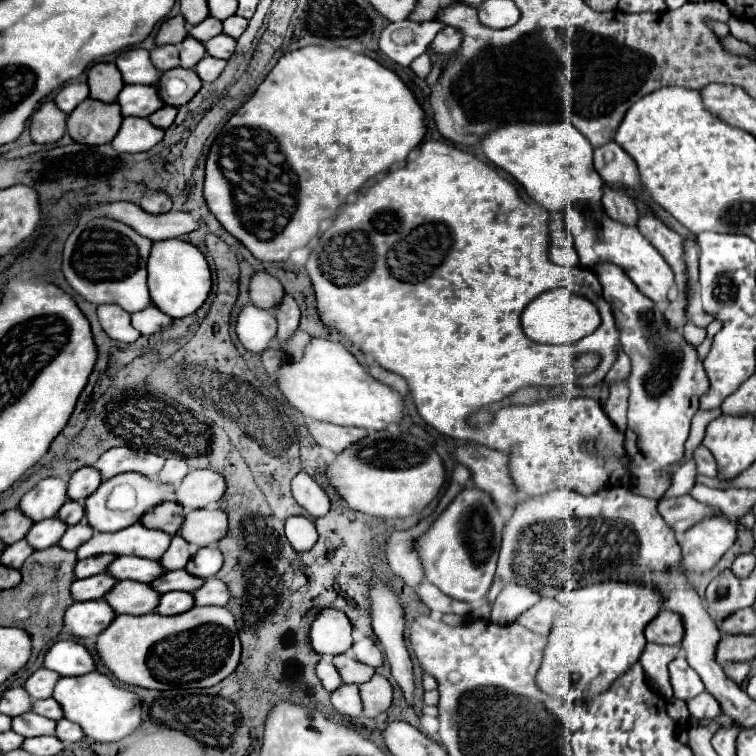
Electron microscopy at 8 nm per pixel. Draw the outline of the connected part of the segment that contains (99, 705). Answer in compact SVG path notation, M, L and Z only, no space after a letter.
M88 672L84 676L60 678L54 686L54 700L64 710L64 718L76 722L82 732L96 742L118 742L132 734L142 720L140 700L134 692L114 684L108 676L100 672Z

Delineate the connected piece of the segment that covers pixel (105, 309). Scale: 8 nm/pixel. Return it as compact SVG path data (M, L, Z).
M114 304L98 306L98 320L102 330L118 342L134 342L138 340L140 332L130 324L130 314Z

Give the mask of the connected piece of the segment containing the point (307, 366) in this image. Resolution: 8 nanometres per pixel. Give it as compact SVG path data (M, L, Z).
M312 338L298 362L282 364L276 374L276 386L304 416L340 426L384 430L386 424L398 422L404 412L398 392L374 380L342 344L324 338Z

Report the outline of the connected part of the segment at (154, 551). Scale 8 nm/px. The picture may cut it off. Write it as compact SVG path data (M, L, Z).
M134 524L130 528L94 536L76 550L78 560L100 556L100 554L114 554L114 556L140 556L150 560L160 560L170 544L170 536L162 530L150 530L142 524Z

